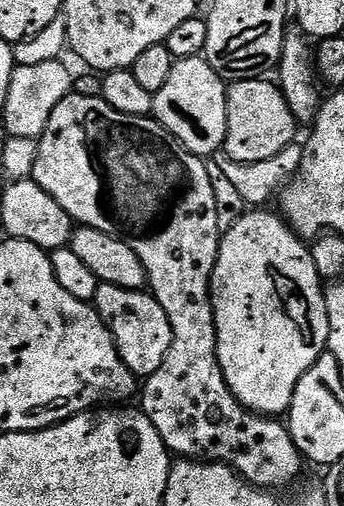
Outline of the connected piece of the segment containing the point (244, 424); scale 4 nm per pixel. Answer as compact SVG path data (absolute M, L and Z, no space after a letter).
M76 94L65 96L63 102L59 102L59 106L55 106L55 110L45 127L45 133L39 137L37 144L38 157L35 158L31 179L43 190L47 190L47 194L51 194L51 198L55 198L55 202L59 202L59 206L63 206L63 210L67 210L67 214L78 225L94 228L103 234L111 234L115 238L127 242L127 246L131 246L131 250L135 250L135 254L139 254L139 262L143 262L145 267L148 291L157 299L159 306L163 306L163 310L171 322L171 330L173 331L171 350L167 350L167 358L163 362L163 366L159 366L159 370L155 370L155 374L144 377L139 388L140 411L144 412L145 417L151 422L151 426L155 426L159 438L163 438L165 447L177 458L204 460L211 464L226 464L238 476L244 478L246 484L252 484L254 488L262 490L277 490L280 484L285 484L288 480L295 479L301 472L303 457L301 451L295 446L288 427L280 419L272 416L261 416L258 412L253 412L250 408L243 407L235 398L235 394L231 394L231 390L223 378L223 370L219 366L217 327L213 317L211 285L213 283L215 262L217 261L217 251L221 245L223 235L223 223L221 224L221 212L217 209L217 188L213 185L215 176L210 165L202 157L188 152L155 118L123 114L119 110L112 108L101 96L96 96L95 98L87 98Z

